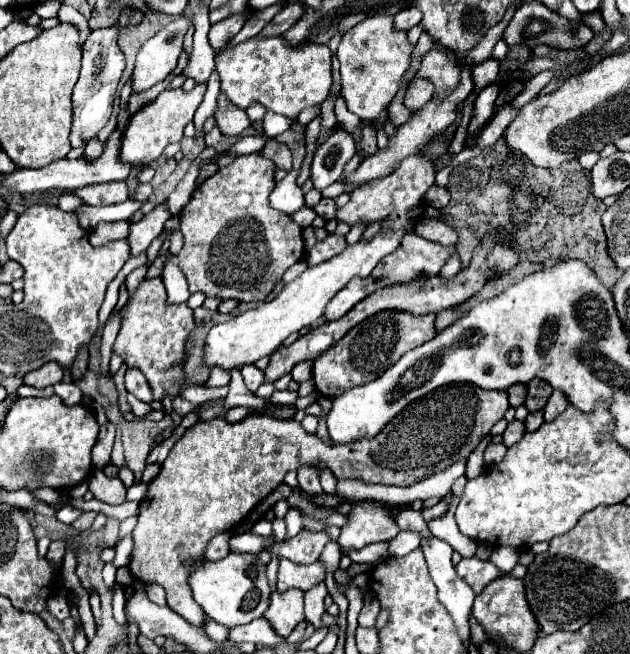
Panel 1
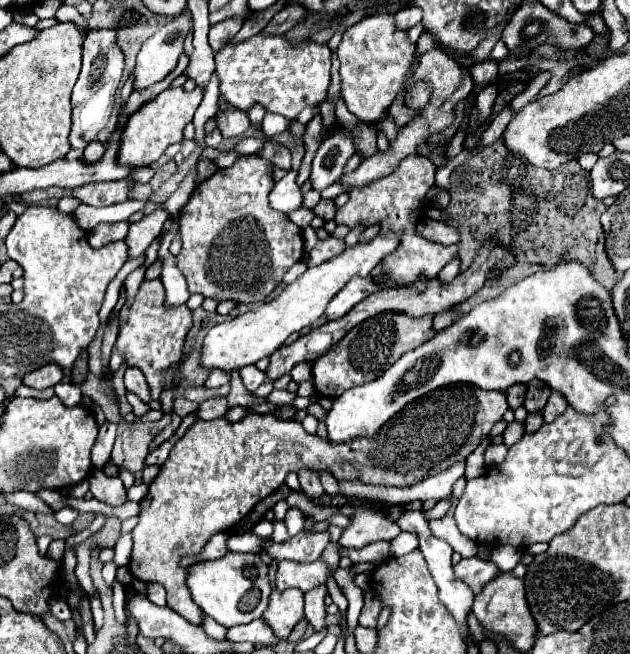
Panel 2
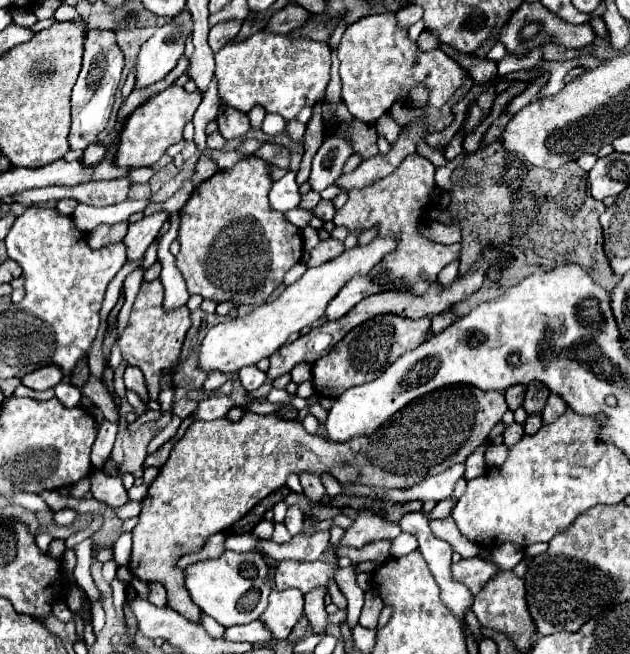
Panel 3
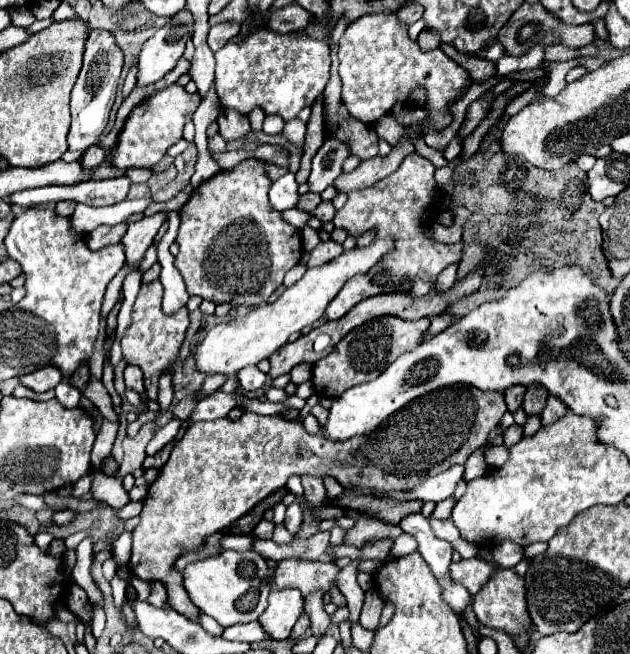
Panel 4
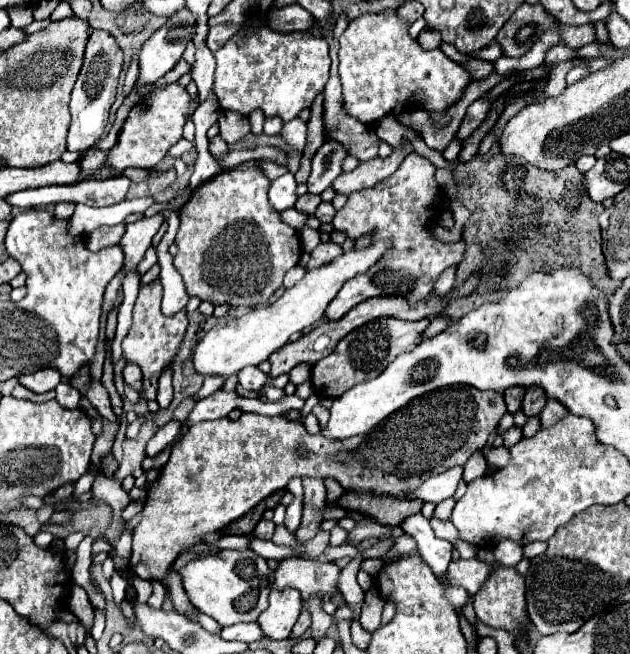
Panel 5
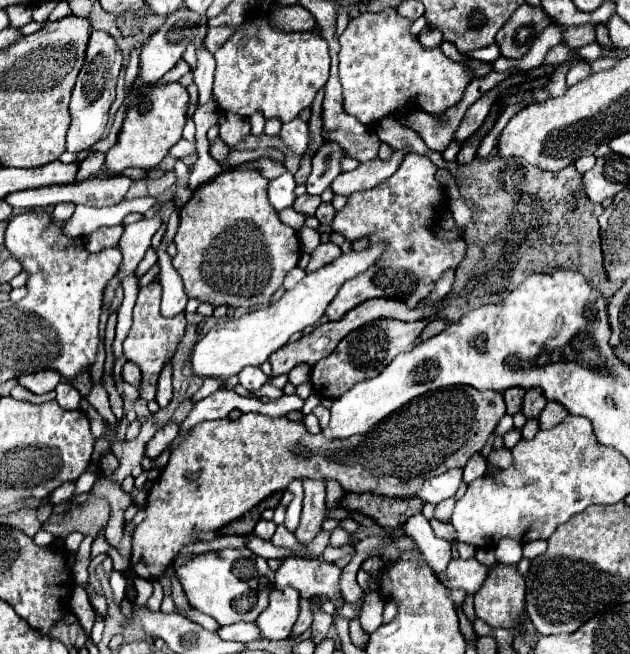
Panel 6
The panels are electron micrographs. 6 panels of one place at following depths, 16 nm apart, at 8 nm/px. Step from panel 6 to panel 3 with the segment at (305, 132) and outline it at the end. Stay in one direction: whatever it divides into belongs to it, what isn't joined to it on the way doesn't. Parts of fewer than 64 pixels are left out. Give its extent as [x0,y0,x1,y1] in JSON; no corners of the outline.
[286,120,306,142]

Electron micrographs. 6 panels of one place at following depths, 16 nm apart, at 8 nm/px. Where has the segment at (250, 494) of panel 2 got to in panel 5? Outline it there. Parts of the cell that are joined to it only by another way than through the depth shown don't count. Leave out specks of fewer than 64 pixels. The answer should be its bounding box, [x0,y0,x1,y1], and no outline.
[130,386,506,616]

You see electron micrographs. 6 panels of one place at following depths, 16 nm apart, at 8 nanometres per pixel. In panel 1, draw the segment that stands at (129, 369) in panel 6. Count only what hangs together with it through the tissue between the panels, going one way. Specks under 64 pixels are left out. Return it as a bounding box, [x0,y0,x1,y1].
[126,368,152,404]

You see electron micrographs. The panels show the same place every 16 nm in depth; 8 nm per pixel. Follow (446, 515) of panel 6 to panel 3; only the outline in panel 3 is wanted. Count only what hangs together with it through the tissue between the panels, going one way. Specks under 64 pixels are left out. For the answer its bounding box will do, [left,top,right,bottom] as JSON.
[426,498,452,520]

